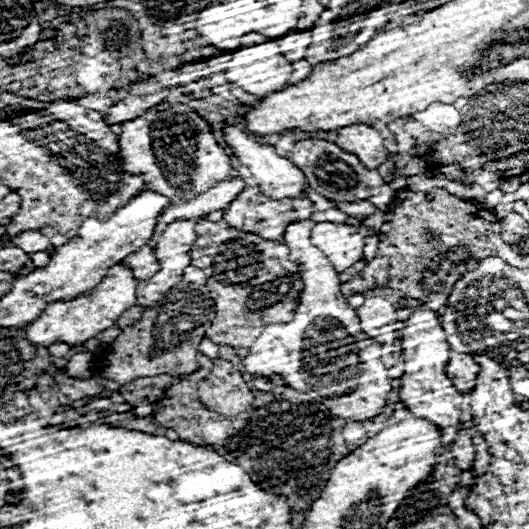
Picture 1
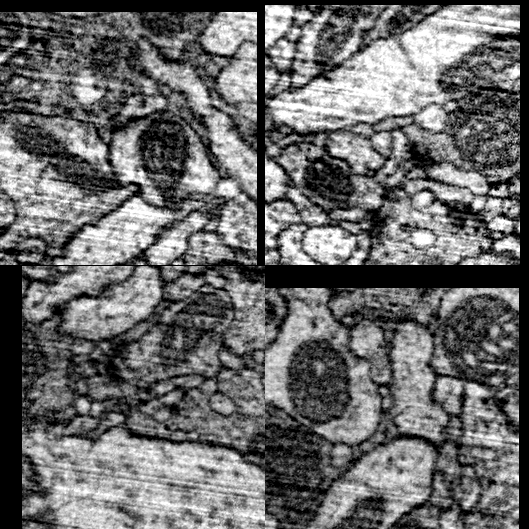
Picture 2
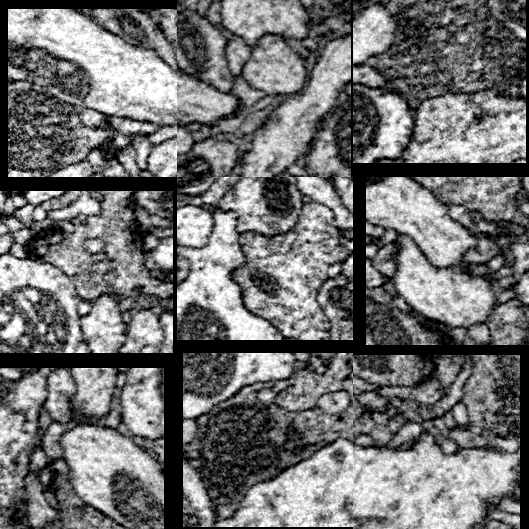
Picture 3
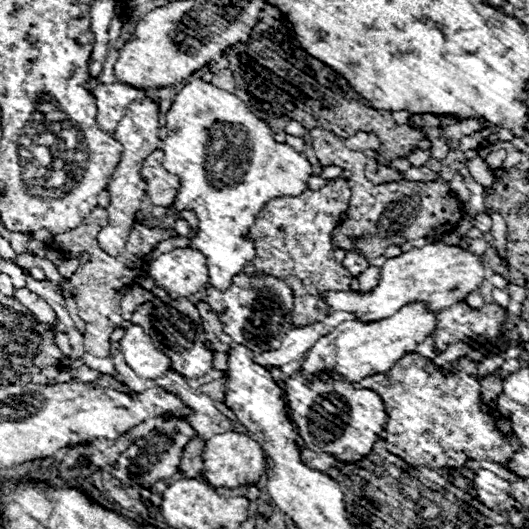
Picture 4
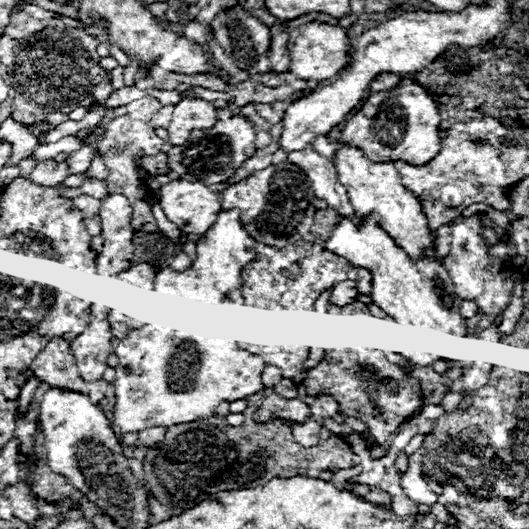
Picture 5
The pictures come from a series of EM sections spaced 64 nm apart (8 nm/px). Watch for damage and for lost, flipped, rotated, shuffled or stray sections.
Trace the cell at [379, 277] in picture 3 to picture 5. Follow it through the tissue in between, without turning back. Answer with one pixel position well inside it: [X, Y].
[345, 292]

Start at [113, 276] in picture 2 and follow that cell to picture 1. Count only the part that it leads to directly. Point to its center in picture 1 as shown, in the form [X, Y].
[79, 266]

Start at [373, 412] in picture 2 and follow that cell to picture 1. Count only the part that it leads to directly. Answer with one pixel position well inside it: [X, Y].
[324, 352]

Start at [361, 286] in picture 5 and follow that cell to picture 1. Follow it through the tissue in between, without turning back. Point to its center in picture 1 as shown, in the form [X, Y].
[145, 266]

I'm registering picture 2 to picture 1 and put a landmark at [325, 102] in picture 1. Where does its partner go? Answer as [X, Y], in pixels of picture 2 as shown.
[316, 107]

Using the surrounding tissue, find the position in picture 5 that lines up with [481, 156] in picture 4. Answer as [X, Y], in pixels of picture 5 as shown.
[416, 471]

